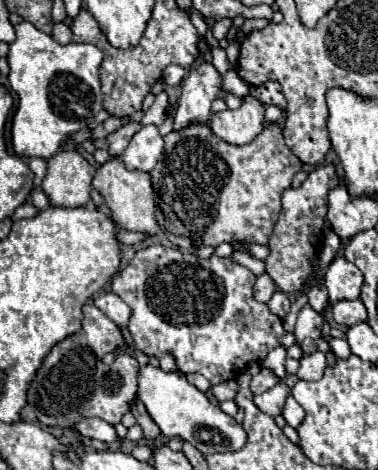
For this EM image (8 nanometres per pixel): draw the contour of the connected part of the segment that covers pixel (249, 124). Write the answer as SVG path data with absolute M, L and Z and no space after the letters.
M252 95L242 97L242 105L238 109L212 113L208 119L210 129L220 139L236 145L250 143L264 129L264 123L264 105Z

